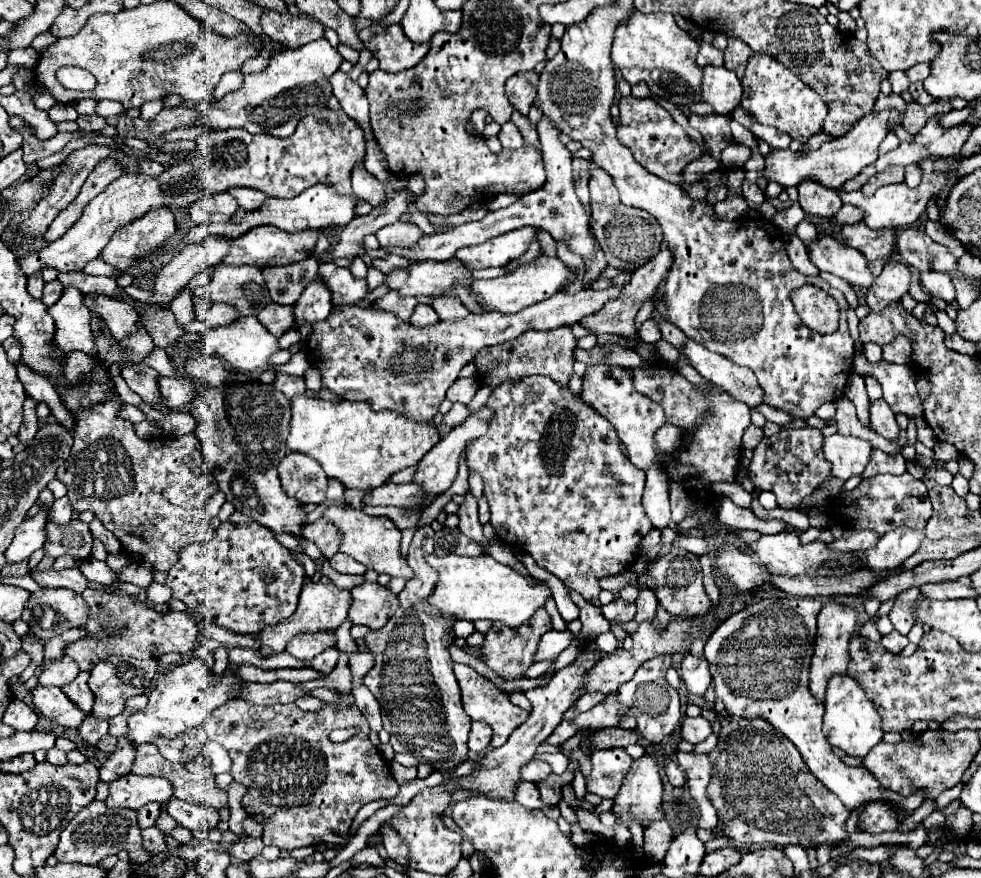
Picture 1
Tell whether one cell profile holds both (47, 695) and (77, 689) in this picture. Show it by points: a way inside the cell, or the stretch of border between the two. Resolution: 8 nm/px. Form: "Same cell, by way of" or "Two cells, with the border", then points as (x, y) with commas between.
Two cells, with the border (62, 689), (62, 692), (64, 692), (64, 694), (66, 694), (68, 698), (72, 699), (72, 702), (75, 702), (86, 714), (89, 715)

